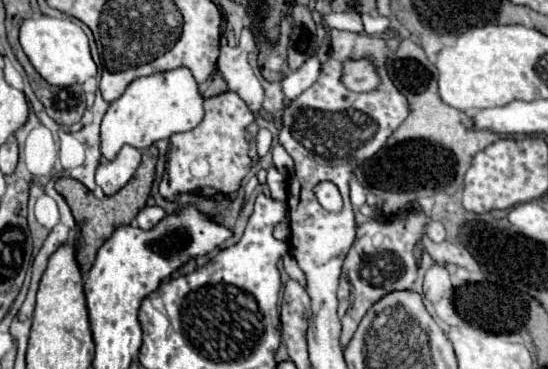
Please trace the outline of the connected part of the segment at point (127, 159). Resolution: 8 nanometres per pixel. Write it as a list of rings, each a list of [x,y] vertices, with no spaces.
[[[122,147],[114,161],[102,161],[96,171],[96,183],[104,195],[118,193],[134,175],[140,165],[140,151],[134,147]]]

